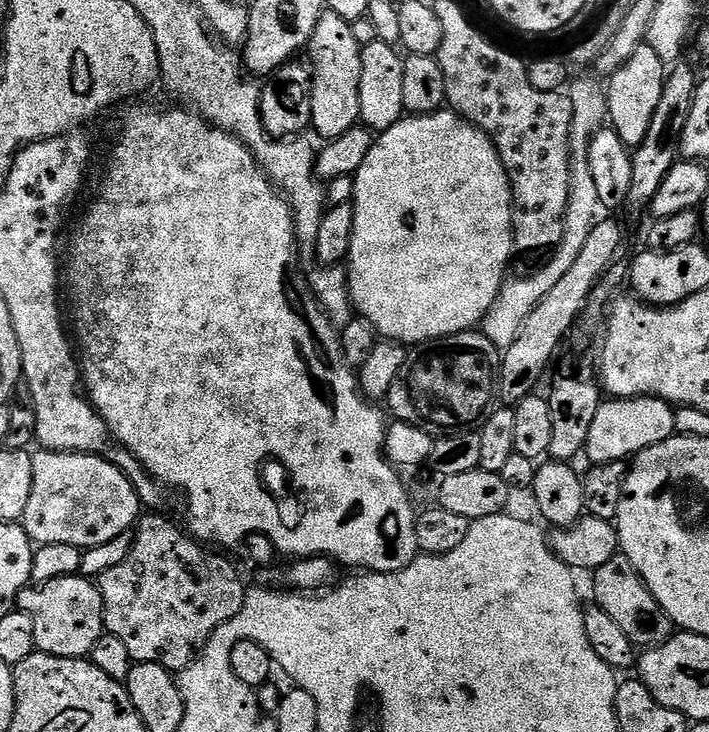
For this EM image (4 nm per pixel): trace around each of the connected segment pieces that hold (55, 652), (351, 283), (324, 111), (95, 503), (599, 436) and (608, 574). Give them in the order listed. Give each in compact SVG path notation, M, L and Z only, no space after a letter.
M79 574L24 588L16 600L16 608L34 618L36 647L51 656L75 660L91 657L94 642L106 634L99 587Z
M451 110L431 112L428 116L408 114L397 124L390 126L390 130L375 137L370 154L366 154L366 162L362 162L355 177L356 185L351 202L354 210L354 234L350 238L350 250L346 261L348 289L353 309L375 328L377 337L395 340L397 344L405 346L427 344L430 340L441 340L459 332L473 331L483 321L490 306L494 306L501 288L504 287L509 275L508 263L512 260L512 252L514 253L512 183L492 139L481 128L474 126L469 120L463 120L457 112Z
M324 11L318 26L308 41L306 55L312 59L310 63L310 83L312 86L312 123L311 127L321 136L321 141L336 140L346 130L360 124L360 107L358 106L358 82L362 78L362 58L360 57L360 43L354 39L351 23L338 14Z
M36 450L32 465L34 486L30 486L30 502L26 502L22 523L33 545L58 542L81 550L102 546L141 519L140 495L124 471L103 455Z
M622 396L619 398L605 399L598 406L598 414L594 414L594 422L590 425L590 438L586 438L583 455L588 456L588 464L613 464L615 460L627 461L634 458L642 450L650 446L658 446L666 442L678 432L678 412L667 400L657 396Z
M623 554L610 558L606 566L595 569L593 576L596 576L592 580L592 588L596 591L595 603L602 610L606 610L606 614L610 614L610 618L614 618L618 626L622 626L622 634L629 636L633 645L655 646L672 637L672 619L666 614L666 610L660 608L654 594L644 585L638 570Z

